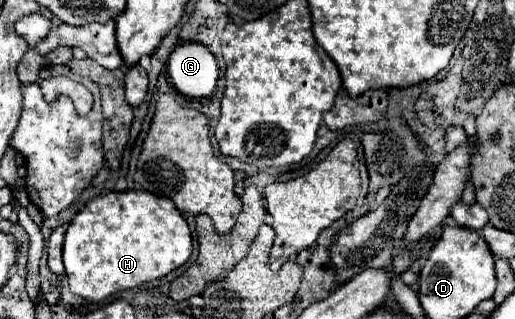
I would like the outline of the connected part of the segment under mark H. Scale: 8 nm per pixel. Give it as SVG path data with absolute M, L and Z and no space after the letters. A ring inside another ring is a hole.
M146 190L108 192L92 198L70 222L62 248L70 290L90 302L102 302L116 292L162 278L180 268L190 254L188 222L172 200Z

